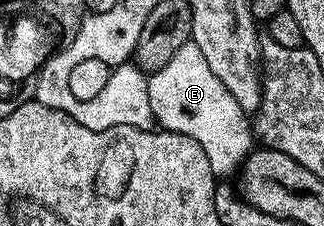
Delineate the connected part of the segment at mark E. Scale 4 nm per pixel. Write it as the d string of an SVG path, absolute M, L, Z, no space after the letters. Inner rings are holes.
M197 45L179 48L165 67L152 73L148 83L153 120L162 130L180 131L197 140L218 178L225 179L228 173L240 170L247 151L255 145L250 118L223 83L215 79L215 71L211 71Z

